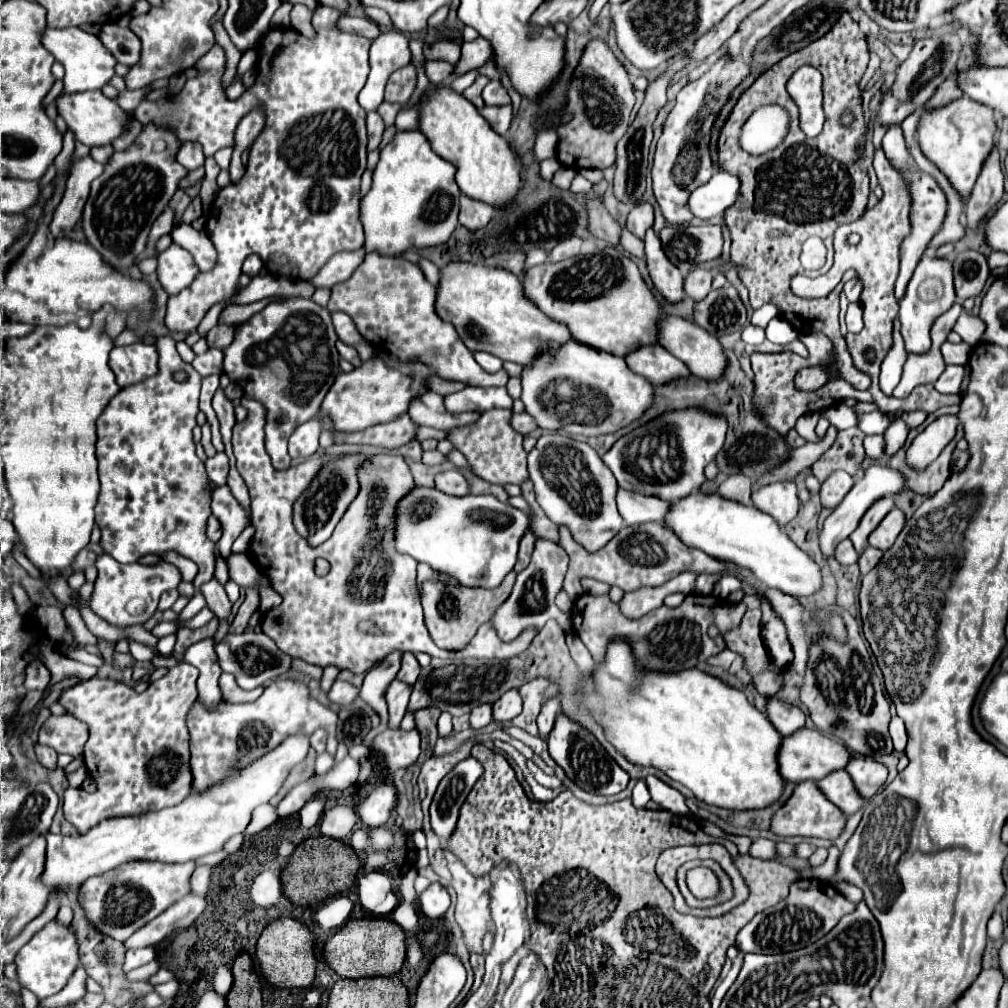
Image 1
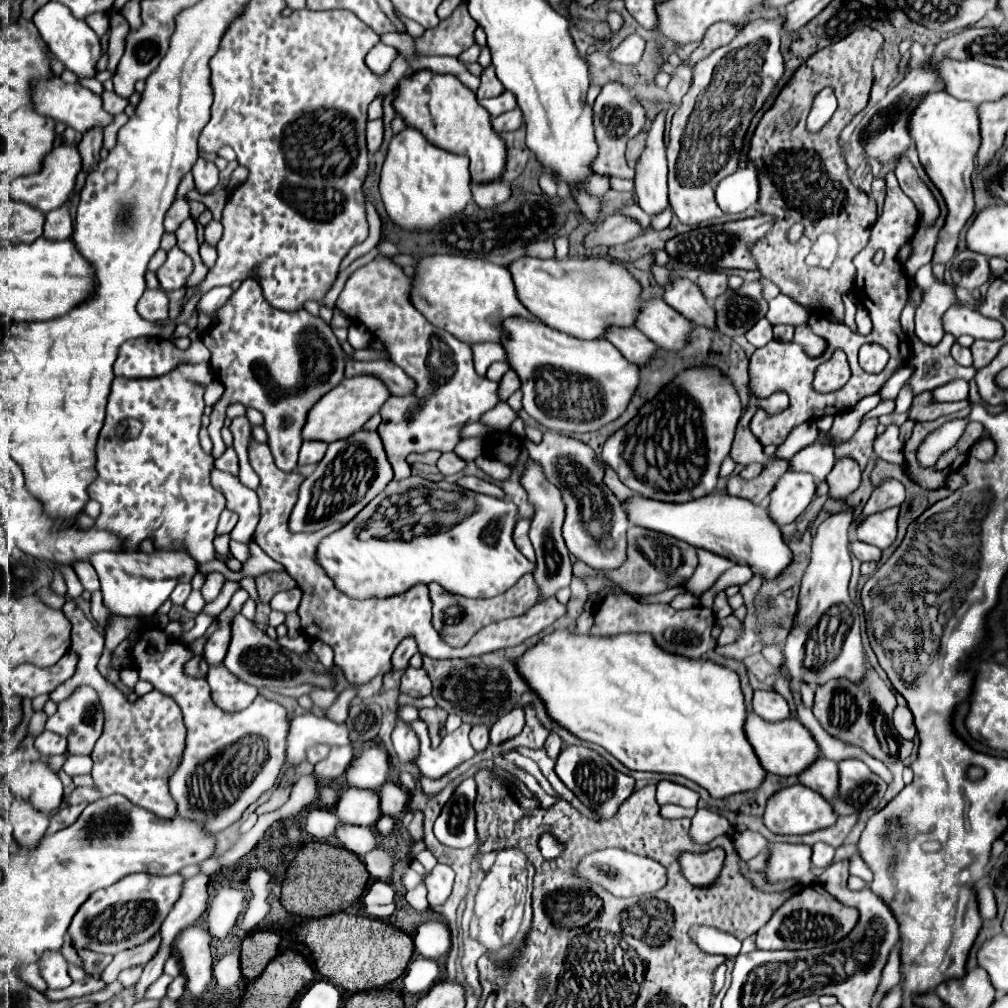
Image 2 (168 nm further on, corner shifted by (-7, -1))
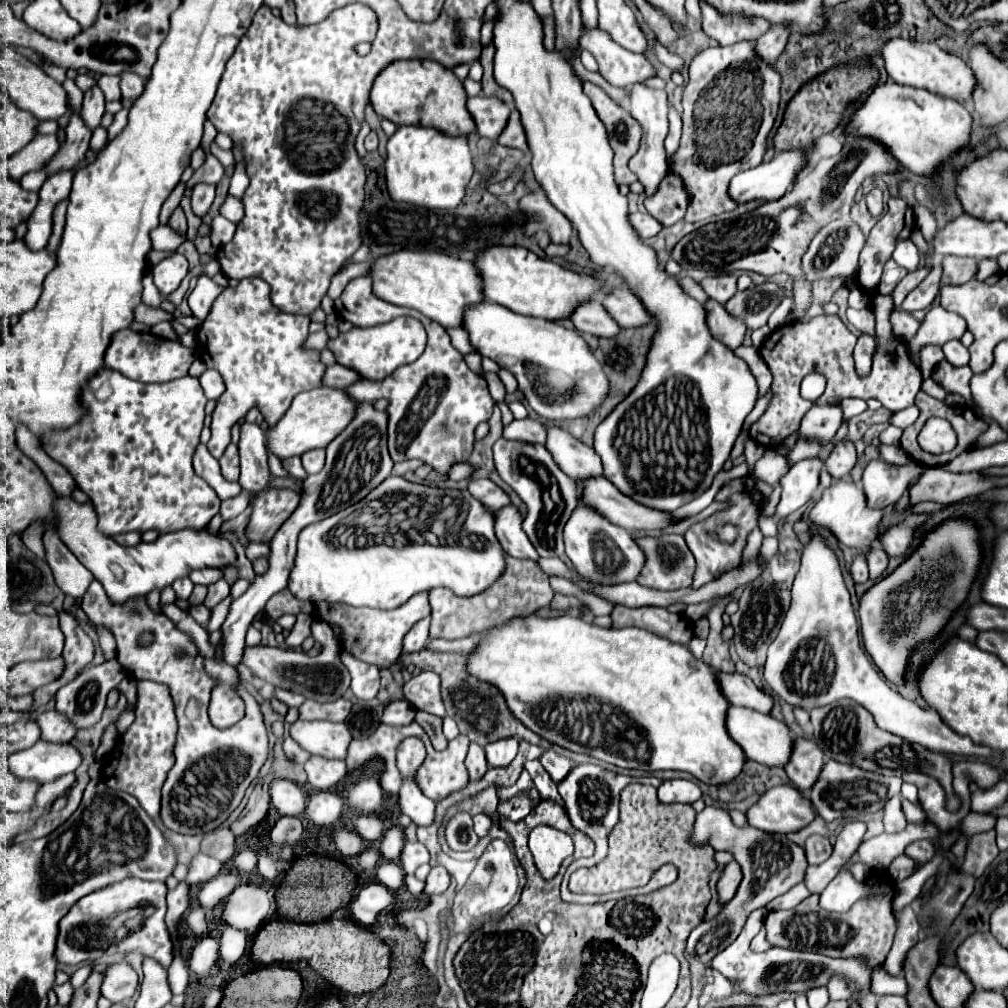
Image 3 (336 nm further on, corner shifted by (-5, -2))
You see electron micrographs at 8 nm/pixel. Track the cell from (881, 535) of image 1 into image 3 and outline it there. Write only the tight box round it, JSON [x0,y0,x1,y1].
[808,480,882,550]

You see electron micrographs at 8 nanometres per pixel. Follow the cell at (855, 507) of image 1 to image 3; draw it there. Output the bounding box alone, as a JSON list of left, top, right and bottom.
[764,534,1002,760]

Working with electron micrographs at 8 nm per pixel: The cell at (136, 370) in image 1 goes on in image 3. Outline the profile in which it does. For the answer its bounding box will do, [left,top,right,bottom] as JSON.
[104,328,196,384]

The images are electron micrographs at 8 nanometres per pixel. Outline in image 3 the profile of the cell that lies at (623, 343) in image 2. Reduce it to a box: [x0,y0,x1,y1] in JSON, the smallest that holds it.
[570,298,620,338]

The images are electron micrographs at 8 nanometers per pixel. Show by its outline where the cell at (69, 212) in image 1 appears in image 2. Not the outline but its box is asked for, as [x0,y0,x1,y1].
[78,127,102,173]

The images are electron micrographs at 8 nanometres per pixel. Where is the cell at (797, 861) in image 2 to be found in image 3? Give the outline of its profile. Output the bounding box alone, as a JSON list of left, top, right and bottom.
[686,806,808,964]

